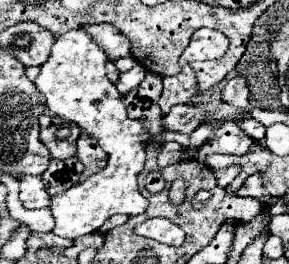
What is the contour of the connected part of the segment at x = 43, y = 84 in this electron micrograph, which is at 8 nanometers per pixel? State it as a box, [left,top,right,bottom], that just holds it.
[35,30,147,240]

